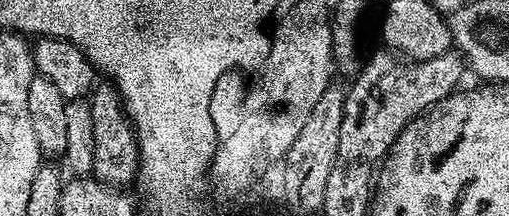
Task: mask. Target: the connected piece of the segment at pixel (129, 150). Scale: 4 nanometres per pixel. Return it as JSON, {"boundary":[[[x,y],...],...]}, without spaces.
{"boundary":[[[110,81],[96,82],[89,102],[93,113],[93,175],[105,187],[127,189],[139,173],[139,142],[135,136],[119,90]]]}

